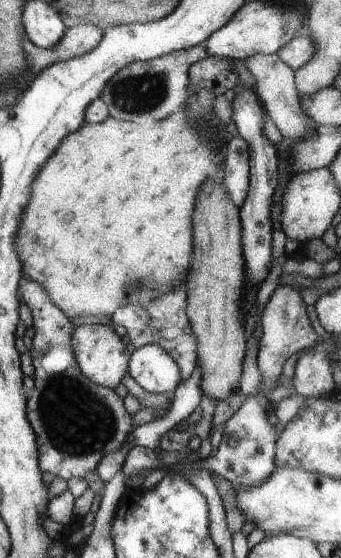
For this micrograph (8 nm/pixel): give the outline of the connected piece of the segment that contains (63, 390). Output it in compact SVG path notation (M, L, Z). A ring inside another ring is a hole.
M22 275L19 294L33 313L35 328L33 348L29 352L35 368L32 376L35 387L27 399L26 409L27 419L35 433L39 469L67 481L73 477L85 478L97 470L105 455L123 450L136 425L114 389L91 383L79 370L71 347L73 323L53 304L45 287Z

